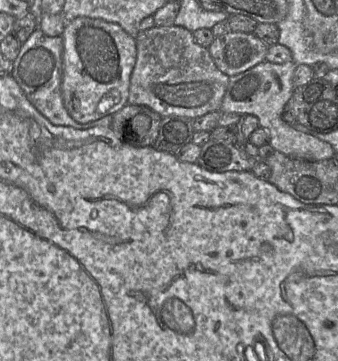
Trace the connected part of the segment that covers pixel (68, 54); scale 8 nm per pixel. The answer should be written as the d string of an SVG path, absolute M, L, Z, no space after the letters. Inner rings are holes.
M77 17L67 22L63 33L61 92L69 115L79 123L89 123L112 115L128 104L129 85L136 63L136 39L117 23L103 19Z

